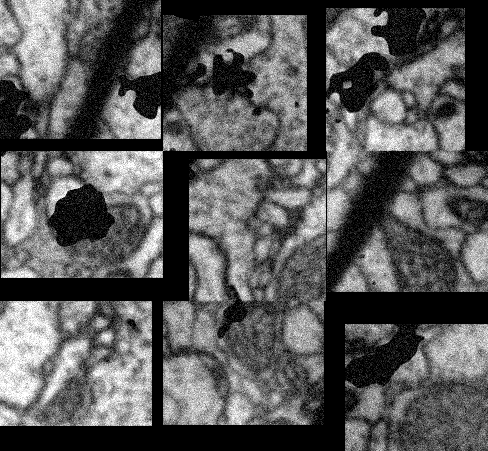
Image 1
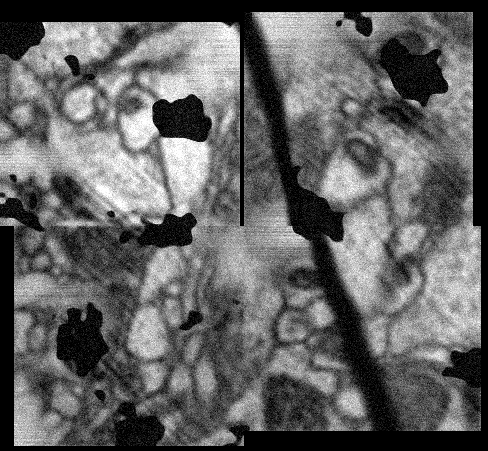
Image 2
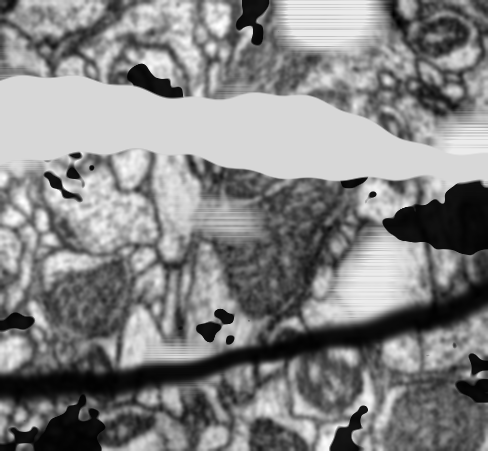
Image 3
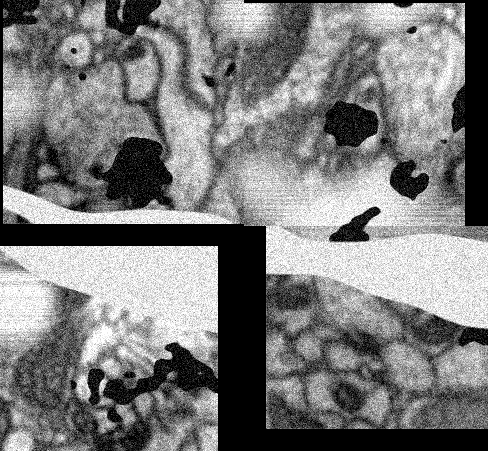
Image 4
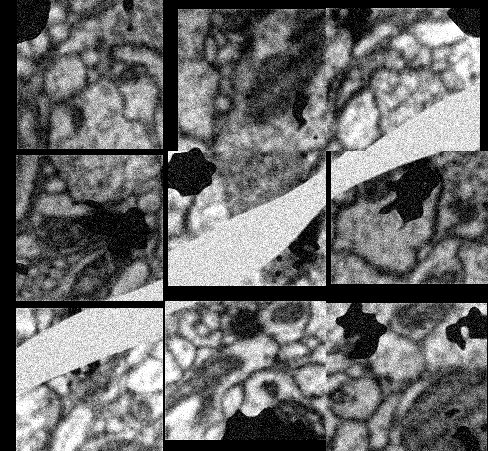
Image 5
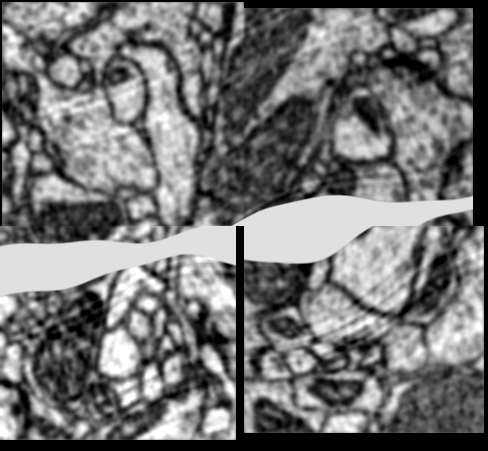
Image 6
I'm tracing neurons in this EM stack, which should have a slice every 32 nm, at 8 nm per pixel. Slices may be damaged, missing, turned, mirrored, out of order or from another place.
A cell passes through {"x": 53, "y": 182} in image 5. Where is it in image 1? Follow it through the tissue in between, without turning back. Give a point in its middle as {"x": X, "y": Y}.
{"x": 60, "y": 167}

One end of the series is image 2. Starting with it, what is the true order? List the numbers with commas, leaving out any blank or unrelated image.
2, 3, 6, 1, 4, 5

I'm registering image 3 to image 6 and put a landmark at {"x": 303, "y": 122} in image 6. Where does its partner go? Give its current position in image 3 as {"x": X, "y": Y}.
{"x": 328, "y": 189}

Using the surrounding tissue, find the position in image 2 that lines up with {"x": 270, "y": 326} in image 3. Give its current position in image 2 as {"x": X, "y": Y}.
{"x": 278, "y": 265}

